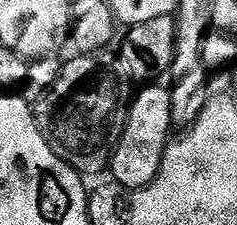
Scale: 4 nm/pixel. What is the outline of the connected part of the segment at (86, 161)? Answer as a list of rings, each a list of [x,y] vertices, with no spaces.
[[[109,53],[77,55],[70,63],[62,62],[61,76],[55,81],[55,85],[51,85],[47,94],[35,103],[37,124],[53,152],[85,177],[97,175],[104,167],[106,170],[112,164],[113,150],[117,148],[118,141],[123,137],[123,129],[127,125],[129,116],[129,105],[135,94],[130,76],[118,66],[115,59],[114,63]]]

